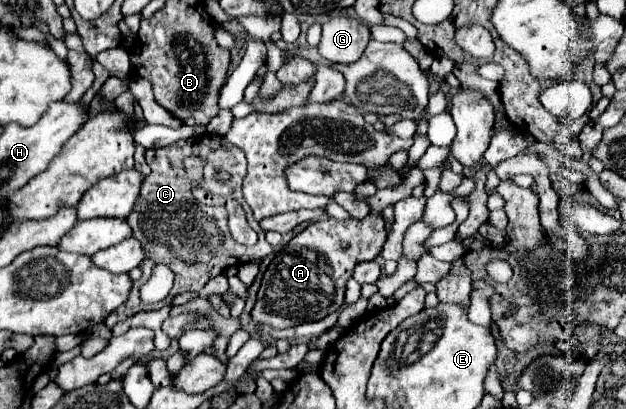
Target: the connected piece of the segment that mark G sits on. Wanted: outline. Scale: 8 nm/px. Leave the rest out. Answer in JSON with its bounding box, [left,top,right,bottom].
[318,16,370,64]

